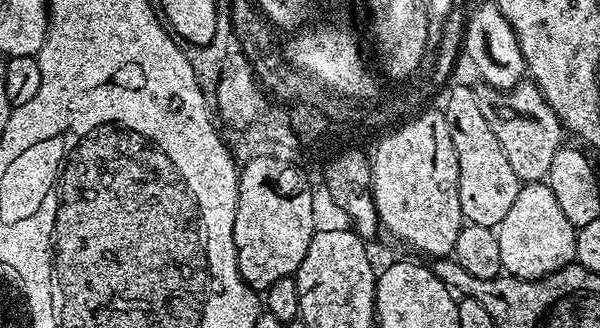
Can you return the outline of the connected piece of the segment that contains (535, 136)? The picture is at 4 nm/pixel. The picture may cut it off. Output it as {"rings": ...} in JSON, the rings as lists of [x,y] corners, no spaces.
{"rings":[[[523,78],[507,90],[477,87],[476,97],[482,106],[482,114],[486,114],[486,123],[494,130],[494,138],[498,138],[502,150],[506,150],[506,159],[514,174],[518,174],[521,183],[541,183],[547,177],[554,154],[562,147],[563,140],[560,139],[565,139],[566,133],[558,114],[554,114],[540,93],[540,87],[531,78]]]}

